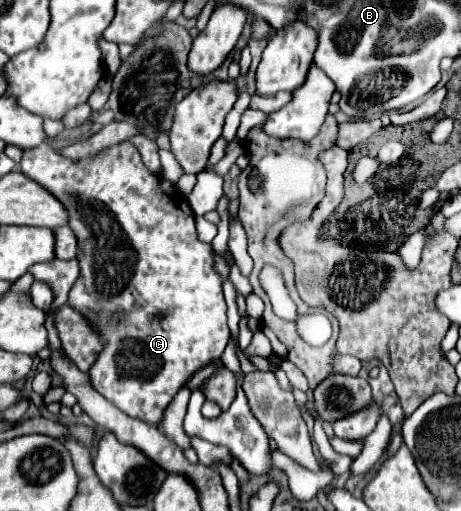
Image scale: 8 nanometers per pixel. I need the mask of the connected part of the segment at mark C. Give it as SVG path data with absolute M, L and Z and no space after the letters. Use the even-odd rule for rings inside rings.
M122 142L118 146L112 146L108 150L104 150L104 154L92 156L92 158L82 158L82 160L70 160L64 158L60 152L56 152L52 146L42 144L38 146L34 152L26 150L22 160L20 160L20 170L32 178L34 182L38 182L40 186L44 186L48 192L52 192L52 196L60 198L60 202L64 202L64 208L68 210L68 226L74 230L76 240L80 242L80 254L76 256L80 262L80 278L76 280L76 284L70 290L70 298L68 304L72 308L76 308L80 314L84 314L88 320L92 320L92 326L100 332L104 344L104 350L100 352L96 364L90 368L90 378L92 378L92 386L106 398L110 400L114 406L118 406L122 412L126 412L132 418L140 418L148 424L158 426L164 418L164 410L168 408L168 404L172 402L172 398L178 394L178 390L190 380L190 376L204 368L206 364L210 364L212 360L220 358L228 338L230 338L230 328L226 324L226 302L224 302L224 294L222 294L222 278L214 268L214 254L212 254L212 246L204 244L198 240L196 228L194 228L194 214L190 210L190 204L184 196L178 194L178 188L168 182L168 180L160 180L156 174L152 174L144 162L142 156L138 152L138 148L132 142ZM110 312L118 312L118 322L116 324L104 324L100 316L108 316Z

